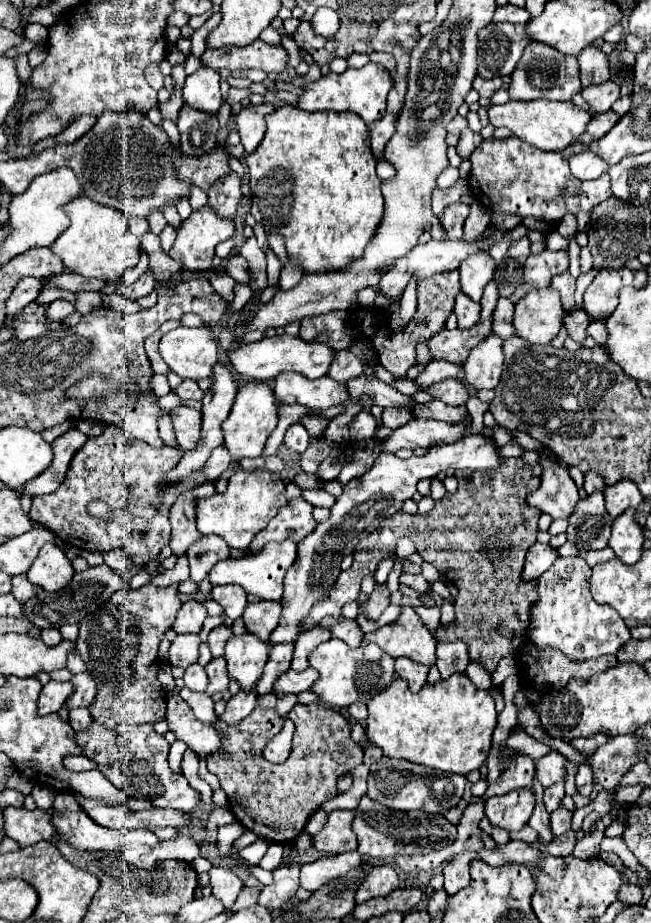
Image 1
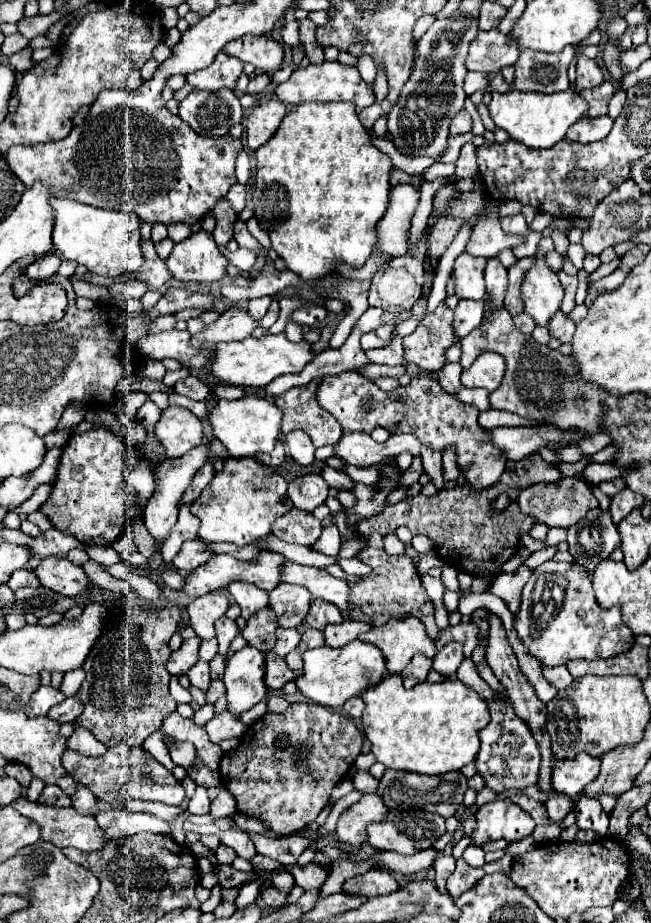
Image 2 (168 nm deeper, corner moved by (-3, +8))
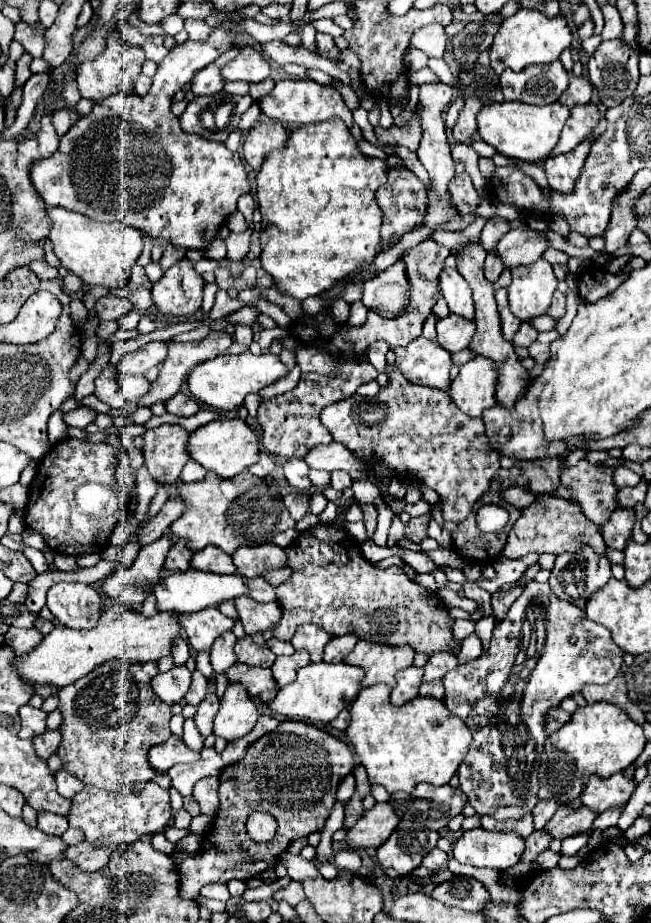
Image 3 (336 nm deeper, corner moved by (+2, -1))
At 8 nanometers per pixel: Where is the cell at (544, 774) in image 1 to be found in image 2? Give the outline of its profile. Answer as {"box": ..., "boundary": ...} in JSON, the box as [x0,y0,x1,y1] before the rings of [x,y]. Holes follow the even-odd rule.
{"box":[551,753,601,797],"boundary":[[[579,753],[573,761],[561,761],[551,775],[551,785],[555,791],[565,793],[567,797],[577,797],[591,781],[599,775],[601,759],[589,757],[587,753]]]}

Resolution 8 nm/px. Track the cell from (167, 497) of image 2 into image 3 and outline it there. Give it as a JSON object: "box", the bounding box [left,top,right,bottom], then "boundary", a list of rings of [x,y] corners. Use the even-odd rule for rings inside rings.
{"box":[102,536,172,608],"boundary":[[[162,536],[156,542],[140,548],[138,558],[128,568],[116,568],[102,584],[102,590],[124,604],[124,608],[140,608],[144,598],[152,592],[154,582],[162,574],[162,564],[172,548],[172,540]]]}

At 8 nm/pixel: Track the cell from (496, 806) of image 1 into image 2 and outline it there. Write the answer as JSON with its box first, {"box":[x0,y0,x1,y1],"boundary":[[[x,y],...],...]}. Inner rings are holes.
{"box":[471,799,535,847],"boundary":[[[497,799],[477,809],[475,813],[477,827],[471,835],[473,845],[483,847],[489,841],[521,841],[529,837],[535,829],[535,821],[529,813],[521,811],[517,805],[507,803],[505,799]]]}

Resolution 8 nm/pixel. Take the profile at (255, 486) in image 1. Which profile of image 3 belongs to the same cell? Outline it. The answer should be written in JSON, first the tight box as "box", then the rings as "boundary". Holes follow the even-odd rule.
{"box":[172,472,296,554],"boundary":[[[208,472],[200,482],[182,484],[178,494],[188,502],[188,510],[172,524],[172,534],[186,538],[192,552],[212,544],[222,548],[226,554],[234,554],[240,546],[258,546],[270,542],[278,532],[296,528],[296,520],[292,520],[280,496],[254,496],[250,486],[252,484],[248,482],[234,482],[232,478],[220,478],[212,472]]]}

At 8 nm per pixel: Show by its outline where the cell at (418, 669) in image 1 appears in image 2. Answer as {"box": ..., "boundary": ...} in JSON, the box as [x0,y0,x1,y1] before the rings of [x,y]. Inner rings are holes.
{"box":[401,653,431,689],"boundary":[[[421,653],[415,655],[409,661],[409,665],[403,669],[403,673],[401,673],[405,689],[411,689],[411,687],[423,683],[425,677],[427,677],[427,673],[429,673],[429,669],[431,669],[431,659],[425,657],[425,655],[421,655]]]}

